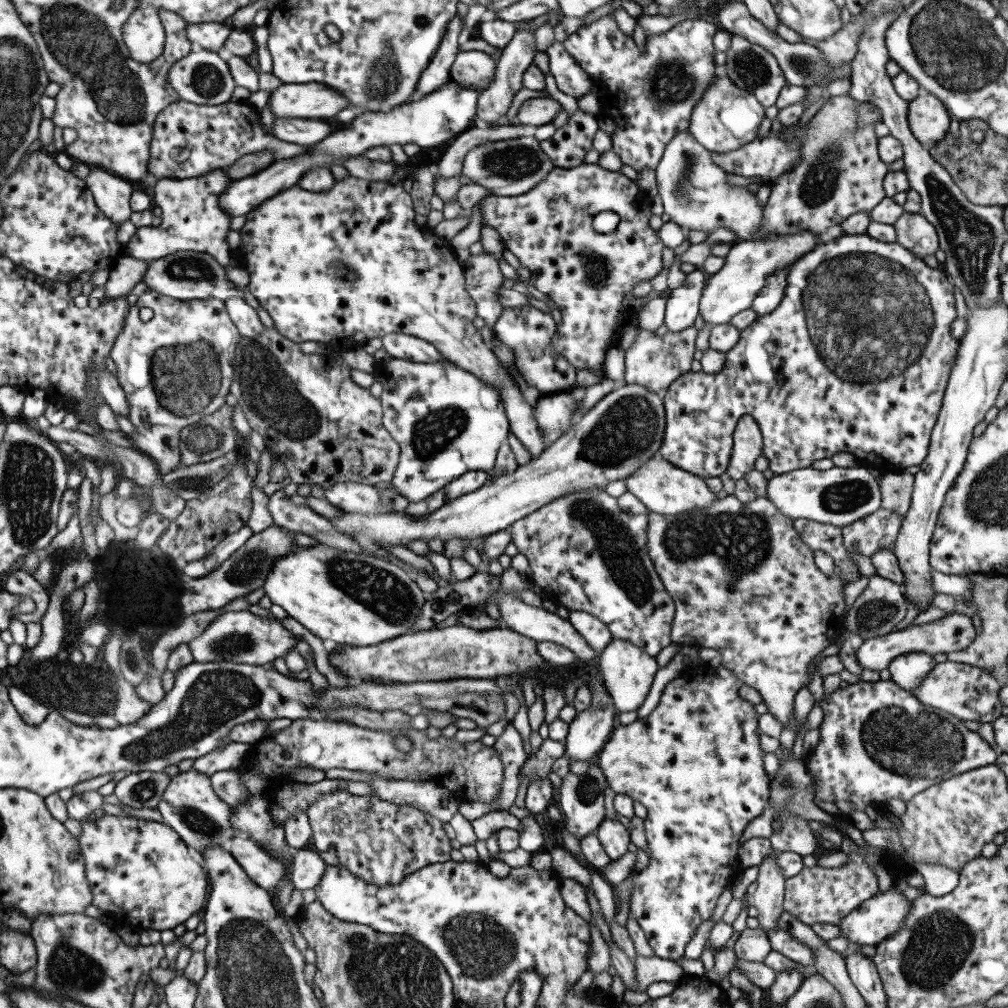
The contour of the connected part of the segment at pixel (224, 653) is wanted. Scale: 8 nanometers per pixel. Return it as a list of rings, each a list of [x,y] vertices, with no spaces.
[[[248,609],[239,612],[226,612],[218,614],[214,622],[208,625],[200,636],[188,643],[193,662],[208,664],[208,662],[234,662],[234,664],[250,664],[268,666],[277,659],[281,659],[294,649],[299,638],[276,619],[256,616]]]

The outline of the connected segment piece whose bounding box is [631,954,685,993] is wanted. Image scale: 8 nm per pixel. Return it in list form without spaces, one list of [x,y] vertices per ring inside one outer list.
[[[637,954],[636,962],[637,988],[633,992],[644,992],[653,982],[674,983],[685,974],[680,964],[673,959],[660,958],[656,955],[646,958]]]

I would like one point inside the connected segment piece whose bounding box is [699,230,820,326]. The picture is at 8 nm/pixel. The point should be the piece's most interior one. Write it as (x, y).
(748, 264)

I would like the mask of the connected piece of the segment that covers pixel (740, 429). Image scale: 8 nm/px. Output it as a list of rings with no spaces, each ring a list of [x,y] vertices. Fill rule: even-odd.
[[[742,416],[733,432],[733,449],[727,473],[735,481],[754,470],[754,462],[763,451],[763,436],[752,416]]]

